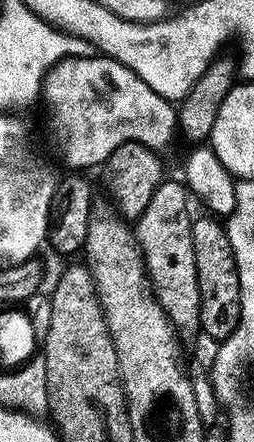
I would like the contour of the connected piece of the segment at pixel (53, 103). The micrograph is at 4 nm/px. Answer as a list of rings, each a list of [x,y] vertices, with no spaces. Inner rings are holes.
[[[73,56],[54,67],[45,80],[42,96],[47,102],[52,122],[52,132],[65,164],[74,172],[88,172],[90,168],[107,165],[110,157],[126,144],[146,145],[150,149],[166,152],[179,133],[177,107],[161,95],[155,94],[132,68],[105,56],[82,58]]]

